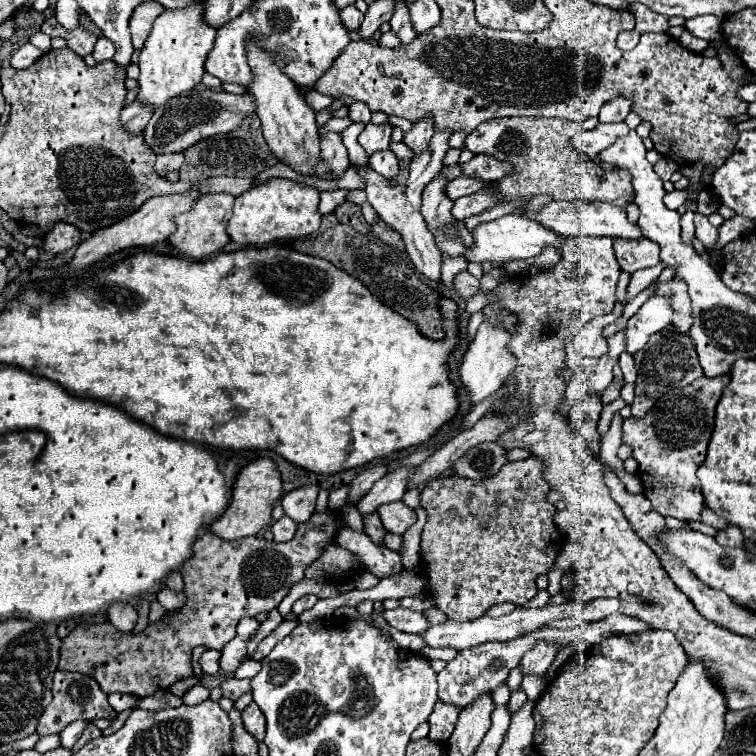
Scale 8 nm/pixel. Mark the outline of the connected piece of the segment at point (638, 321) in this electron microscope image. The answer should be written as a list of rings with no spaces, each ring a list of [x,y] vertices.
[[[652,296],[642,308],[628,320],[628,352],[636,354],[650,338],[650,334],[664,330],[670,326],[672,316],[672,302],[668,296]]]

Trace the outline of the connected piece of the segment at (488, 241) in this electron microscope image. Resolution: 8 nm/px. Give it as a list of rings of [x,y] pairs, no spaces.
[[[508,214],[508,216],[498,218],[494,222],[482,222],[474,228],[472,236],[474,236],[474,246],[466,252],[466,260],[468,262],[478,262],[478,264],[488,260],[494,266],[500,266],[502,262],[508,262],[508,260],[534,258],[548,246],[552,246],[556,250],[562,250],[562,242],[566,240],[564,236],[556,234],[554,230],[544,228],[542,224],[530,220],[522,214]]]

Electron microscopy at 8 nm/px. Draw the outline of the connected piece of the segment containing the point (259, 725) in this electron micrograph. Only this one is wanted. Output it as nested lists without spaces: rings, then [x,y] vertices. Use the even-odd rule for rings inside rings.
[[[250,702],[244,710],[242,710],[242,722],[244,722],[244,728],[256,738],[256,740],[262,740],[264,738],[264,714],[260,712],[260,708]]]

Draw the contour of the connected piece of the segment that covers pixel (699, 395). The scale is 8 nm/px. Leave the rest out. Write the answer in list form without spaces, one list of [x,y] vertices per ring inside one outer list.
[[[702,376],[700,388],[696,388],[694,384],[690,384],[686,388],[674,388],[672,392],[666,392],[648,410],[648,414],[642,420],[626,418],[622,424],[622,442],[634,450],[632,456],[640,464],[638,472],[640,472],[640,480],[644,484],[644,494],[662,516],[674,516],[678,520],[700,520],[700,510],[704,506],[704,498],[700,494],[700,482],[696,478],[696,470],[706,458],[708,440],[714,430],[714,408],[718,404],[724,388],[728,386],[728,382],[730,382],[730,376],[716,376],[716,378]]]

